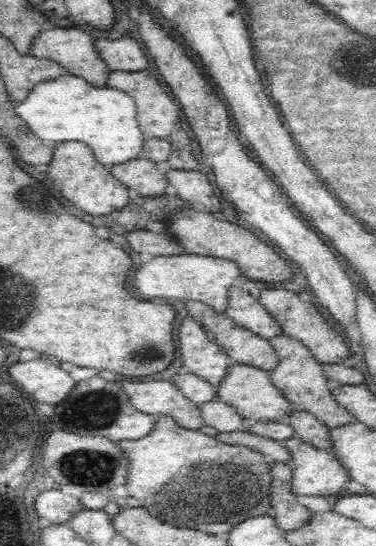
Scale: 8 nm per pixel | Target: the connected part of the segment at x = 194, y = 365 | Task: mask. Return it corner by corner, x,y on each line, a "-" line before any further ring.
191,316
182,321
178,336
184,364
191,372
209,379
219,388
235,364
225,352
225,347
217,343
199,320

